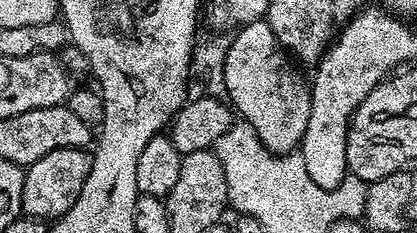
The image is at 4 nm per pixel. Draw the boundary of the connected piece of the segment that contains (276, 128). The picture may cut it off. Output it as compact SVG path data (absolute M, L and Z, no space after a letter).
M265 19L253 20L250 24L241 25L238 32L226 45L224 58L224 82L222 87L233 111L238 112L245 123L252 126L261 142L269 152L285 154L295 151L308 130L310 113L310 84L294 72L291 57L278 43L276 34L265 22Z

